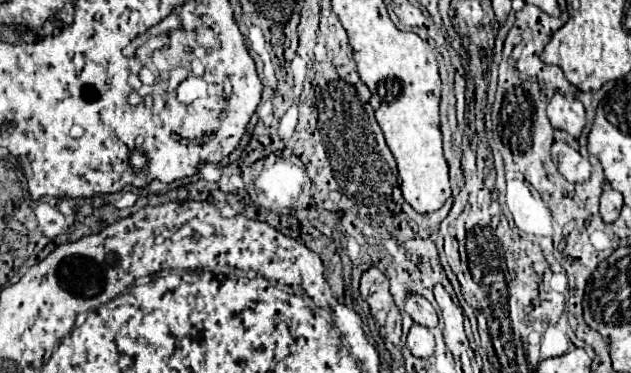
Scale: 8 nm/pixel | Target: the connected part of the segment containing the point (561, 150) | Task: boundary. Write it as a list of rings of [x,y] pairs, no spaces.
[[[555,142],[551,148],[553,162],[557,164],[559,172],[569,182],[585,182],[591,174],[591,164],[587,158],[583,158],[577,150],[567,146],[565,142]]]

